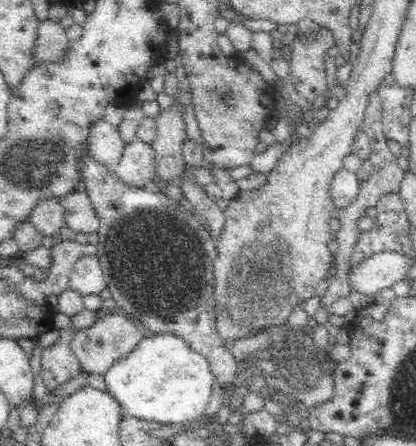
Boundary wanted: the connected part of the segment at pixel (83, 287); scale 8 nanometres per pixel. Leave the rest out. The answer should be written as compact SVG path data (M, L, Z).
M83 256L74 265L69 278L69 289L85 296L99 295L106 288L104 273L98 256Z

